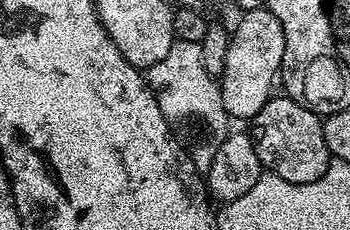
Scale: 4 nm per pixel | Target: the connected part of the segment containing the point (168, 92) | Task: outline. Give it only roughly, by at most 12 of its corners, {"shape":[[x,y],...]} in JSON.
{"shape":[[176,40],[146,70],[169,121],[197,117],[210,130],[219,83],[202,44]]}

